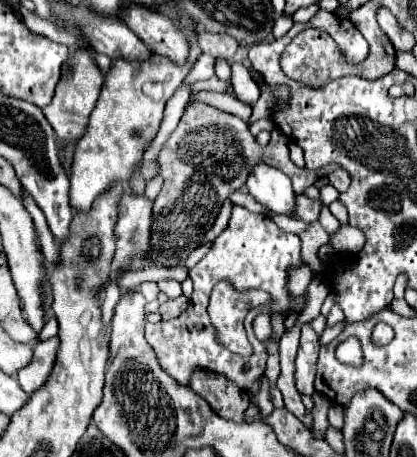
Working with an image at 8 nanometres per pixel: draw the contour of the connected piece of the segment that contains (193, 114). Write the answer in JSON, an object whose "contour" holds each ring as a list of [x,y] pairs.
{"contour":[[[190,103],[184,117],[180,119],[180,125],[170,135],[164,151],[160,153],[160,175],[164,177],[164,187],[154,201],[154,261],[166,267],[176,267],[178,263],[182,263],[198,247],[204,231],[212,227],[228,195],[246,183],[248,173],[260,161],[286,173],[298,195],[302,195],[304,189],[310,187],[318,177],[324,177],[339,167],[336,163],[331,163],[318,171],[300,169],[290,161],[288,139],[280,135],[278,129],[274,129],[272,133],[270,147],[262,149],[248,131],[248,125],[236,115],[218,111],[206,103]]]}

